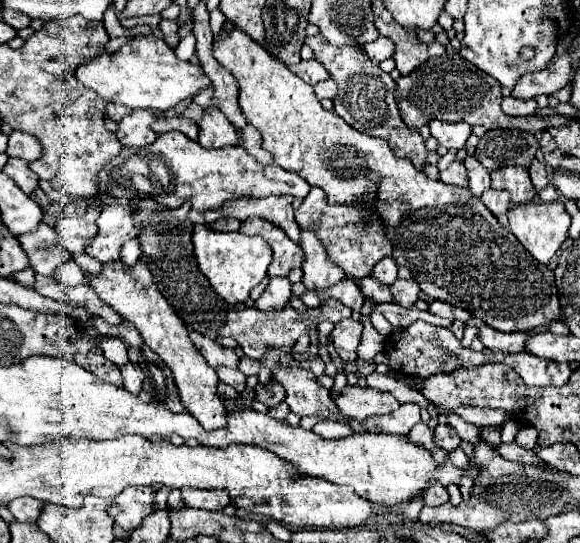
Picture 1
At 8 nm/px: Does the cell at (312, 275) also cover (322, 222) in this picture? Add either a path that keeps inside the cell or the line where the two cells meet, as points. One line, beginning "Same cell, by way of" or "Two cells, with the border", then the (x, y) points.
Two cells, with the border (301, 228), (312, 229), (312, 232), (319, 234), (319, 239), (321, 239), (326, 247), (326, 252), (329, 254), (331, 261), (343, 269), (346, 278)

